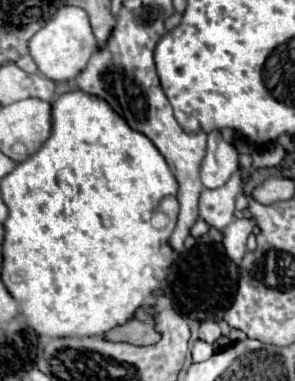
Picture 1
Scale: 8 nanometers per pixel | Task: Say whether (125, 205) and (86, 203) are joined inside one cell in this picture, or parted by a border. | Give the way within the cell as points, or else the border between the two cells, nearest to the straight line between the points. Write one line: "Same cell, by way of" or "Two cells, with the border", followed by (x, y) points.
Same cell, by way of (106, 206)

